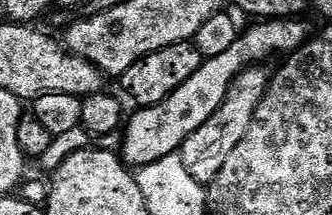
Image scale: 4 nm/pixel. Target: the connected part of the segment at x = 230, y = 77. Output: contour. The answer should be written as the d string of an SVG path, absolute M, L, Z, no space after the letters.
M265 19L260 23L253 23L249 30L242 32L219 55L202 60L199 71L183 83L163 103L147 105L136 110L133 118L128 118L124 126L125 142L119 148L120 156L126 166L140 167L147 163L155 163L155 159L163 159L167 155L178 152L184 140L193 131L203 126L203 123L215 113L216 109L223 103L232 81L246 68L246 66L260 66L268 57L276 53L288 55L297 52L311 36L311 30L304 25L301 19Z

